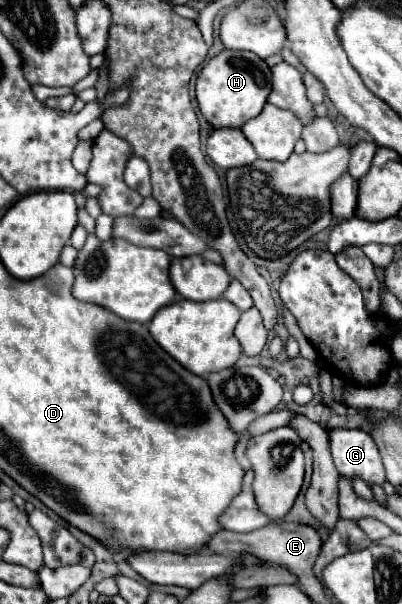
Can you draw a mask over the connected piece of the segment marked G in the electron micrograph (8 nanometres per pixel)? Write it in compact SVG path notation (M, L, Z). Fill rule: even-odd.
M328 428L328 444L334 466L340 474L348 478L360 476L368 484L382 484L386 480L380 452L372 436L368 436L366 432Z

